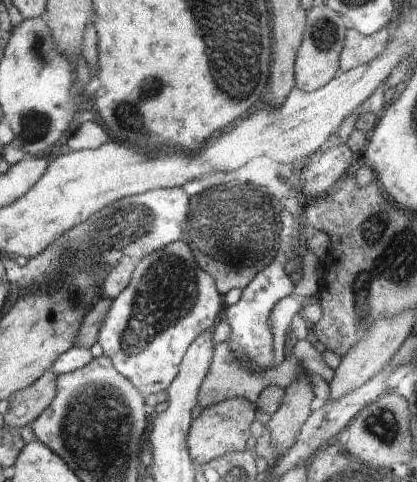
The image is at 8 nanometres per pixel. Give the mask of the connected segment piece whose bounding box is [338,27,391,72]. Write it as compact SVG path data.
M387 27L370 36L364 36L358 29L348 28L338 59L340 71L349 71L374 60L386 48L390 39Z

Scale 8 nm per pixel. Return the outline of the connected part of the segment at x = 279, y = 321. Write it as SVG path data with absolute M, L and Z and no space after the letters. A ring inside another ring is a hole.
M290 295L281 298L272 309L269 317L269 326L272 332L274 360L272 360L273 364L271 366L276 367L285 360L285 342L291 338L290 323L303 303L304 300L298 300Z

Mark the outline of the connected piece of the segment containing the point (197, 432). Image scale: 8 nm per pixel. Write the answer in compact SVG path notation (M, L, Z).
M228 399L202 409L198 418L191 422L187 434L187 447L194 463L203 465L223 454L244 450L252 434L250 426L255 420L255 413L256 407L246 399Z

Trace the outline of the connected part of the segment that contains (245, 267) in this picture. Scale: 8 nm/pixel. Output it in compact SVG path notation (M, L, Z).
M239 182L216 185L206 192L189 199L189 213L183 224L182 240L191 247L197 265L214 280L221 295L228 294L233 287L243 288L276 258L280 250L282 202L270 195L265 187Z

